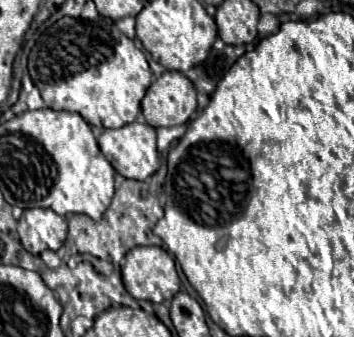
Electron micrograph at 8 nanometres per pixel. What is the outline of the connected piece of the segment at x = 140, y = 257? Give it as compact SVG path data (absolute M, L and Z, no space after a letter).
M135 246L125 256L123 284L135 300L163 302L163 300L171 300L179 292L181 280L175 268L175 260L169 256L167 250L163 250L161 246Z

